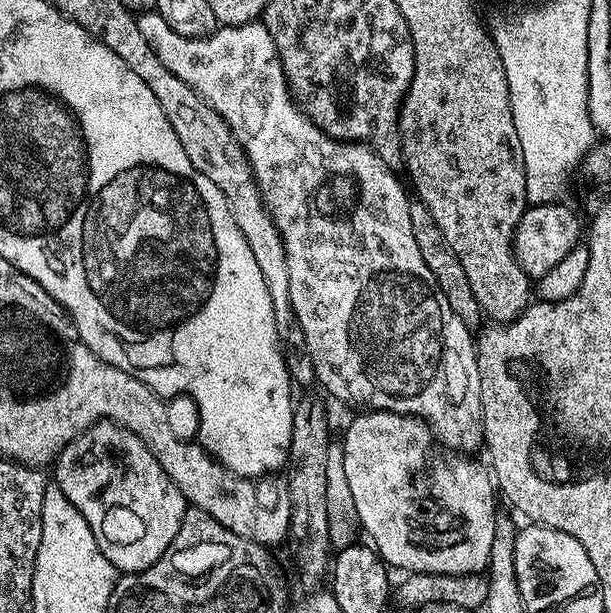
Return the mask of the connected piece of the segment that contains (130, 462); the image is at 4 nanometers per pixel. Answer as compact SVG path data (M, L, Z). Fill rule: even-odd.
M111 420L92 424L77 440L62 449L54 461L55 468L55 484L66 498L70 498L70 502L74 502L82 518L86 518L102 554L106 554L113 568L124 574L141 572L158 562L158 558L172 548L178 526L182 526L185 498L166 470L162 470L158 458L154 458L152 451L122 424Z

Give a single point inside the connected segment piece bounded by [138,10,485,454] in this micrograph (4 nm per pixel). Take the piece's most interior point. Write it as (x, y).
(381, 334)

